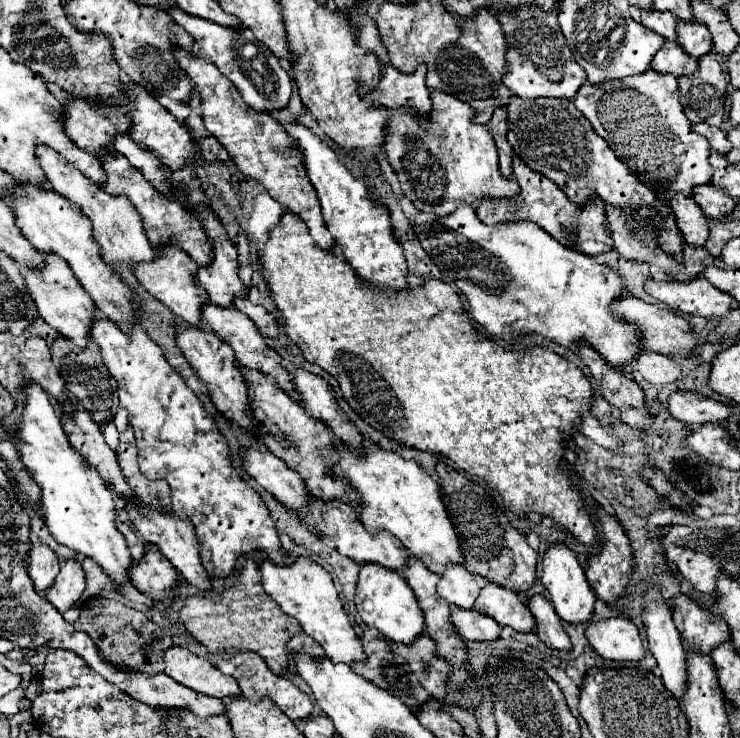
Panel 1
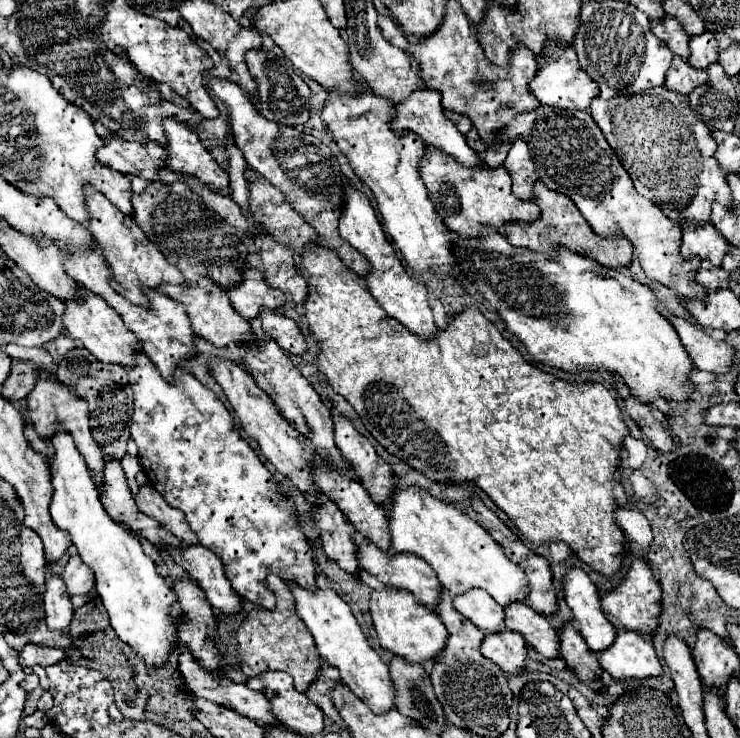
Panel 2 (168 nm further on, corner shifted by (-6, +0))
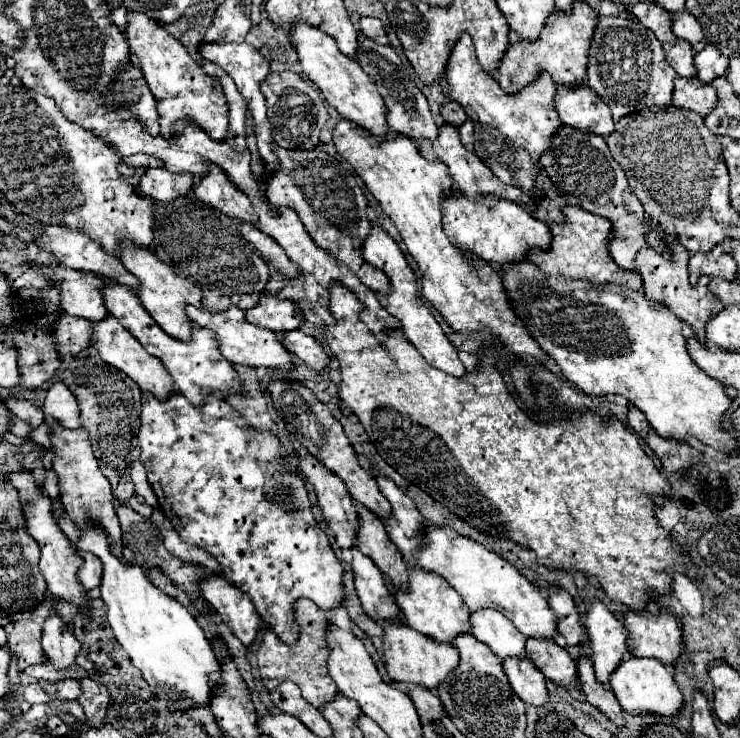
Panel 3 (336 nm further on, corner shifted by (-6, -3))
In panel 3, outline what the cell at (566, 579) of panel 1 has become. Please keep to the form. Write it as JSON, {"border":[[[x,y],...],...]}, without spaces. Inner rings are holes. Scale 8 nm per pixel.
{"border":[[[598,599],[590,601],[586,613],[586,631],[590,635],[590,647],[594,651],[592,663],[596,669],[596,679],[610,687],[610,675],[616,667],[630,657],[628,653],[628,631],[616,615],[612,615]]]}

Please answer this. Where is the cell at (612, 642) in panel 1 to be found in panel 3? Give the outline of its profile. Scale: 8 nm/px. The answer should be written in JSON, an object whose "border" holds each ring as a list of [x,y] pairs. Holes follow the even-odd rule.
{"border":[[[630,657],[626,663],[622,663],[610,679],[612,691],[622,705],[624,711],[630,715],[664,715],[664,717],[674,717],[684,709],[684,695],[678,689],[670,669],[660,663],[658,659],[638,659]]]}

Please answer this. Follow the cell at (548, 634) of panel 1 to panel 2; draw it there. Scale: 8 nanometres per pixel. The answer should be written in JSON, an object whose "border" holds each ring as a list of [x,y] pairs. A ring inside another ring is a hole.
{"border":[[[566,622],[558,630],[558,636],[560,636],[560,654],[562,654],[562,658],[578,674],[578,678],[582,682],[586,682],[590,688],[598,690],[600,684],[592,684],[600,676],[600,672],[602,672],[598,656],[586,646],[584,638],[572,626],[572,622]]]}

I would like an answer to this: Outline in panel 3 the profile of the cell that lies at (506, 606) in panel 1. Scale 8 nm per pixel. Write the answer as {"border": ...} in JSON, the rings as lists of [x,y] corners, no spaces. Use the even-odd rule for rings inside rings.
{"border":[[[528,639],[528,655],[530,661],[558,687],[574,687],[576,679],[576,661],[568,655],[566,649],[556,645],[556,641],[536,641]]]}

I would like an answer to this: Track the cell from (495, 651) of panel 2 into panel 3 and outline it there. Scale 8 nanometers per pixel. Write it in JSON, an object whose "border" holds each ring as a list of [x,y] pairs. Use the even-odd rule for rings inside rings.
{"border":[[[506,659],[504,671],[510,679],[514,693],[532,707],[548,705],[548,689],[546,677],[532,667],[530,659]]]}

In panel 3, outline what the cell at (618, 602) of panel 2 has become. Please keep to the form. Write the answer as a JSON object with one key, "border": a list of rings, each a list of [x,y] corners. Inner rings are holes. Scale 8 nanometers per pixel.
{"border":[[[628,611],[624,615],[628,647],[634,657],[654,657],[664,665],[676,665],[684,651],[682,627],[668,613],[650,615],[648,611]]]}

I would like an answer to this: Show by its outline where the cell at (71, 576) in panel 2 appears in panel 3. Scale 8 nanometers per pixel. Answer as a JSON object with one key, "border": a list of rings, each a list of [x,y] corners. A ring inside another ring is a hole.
{"border":[[[82,553],[80,557],[84,559],[84,565],[82,565],[80,571],[78,571],[80,583],[82,583],[86,589],[98,587],[100,581],[102,581],[102,563],[100,563],[100,559],[98,559],[96,555],[92,555],[92,553]]]}

